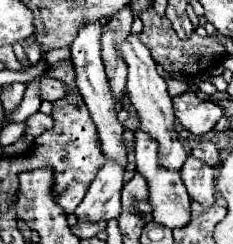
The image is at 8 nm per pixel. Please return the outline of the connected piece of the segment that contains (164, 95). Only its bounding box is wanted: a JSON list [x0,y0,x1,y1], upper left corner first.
[116,33,186,171]

